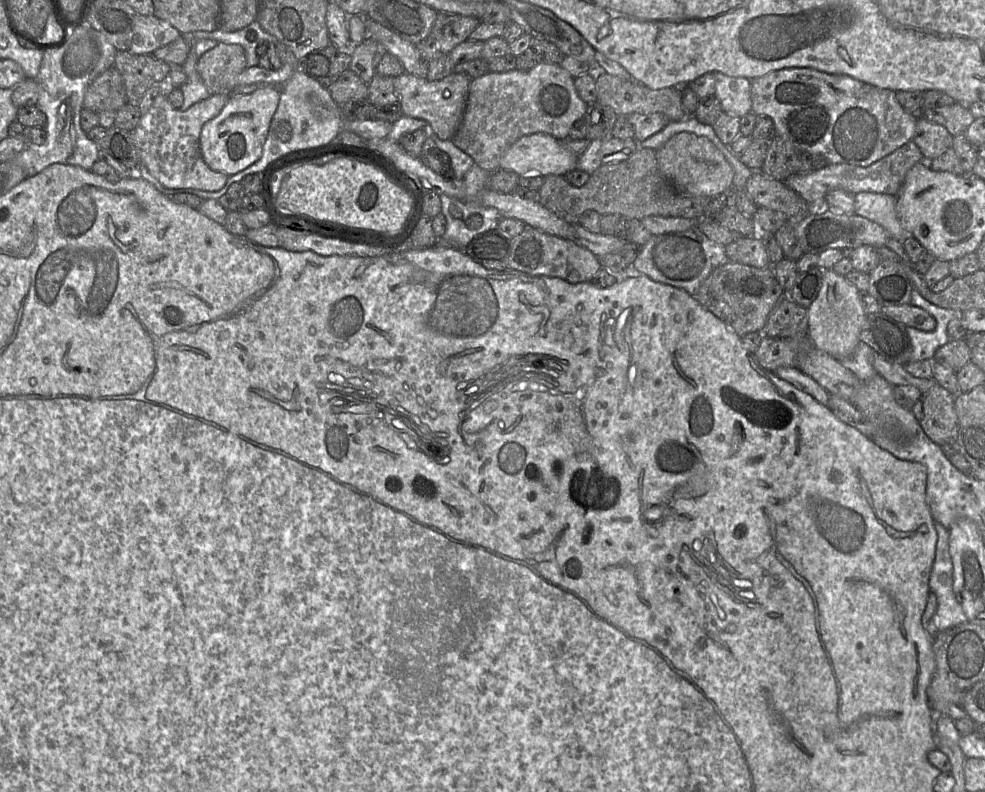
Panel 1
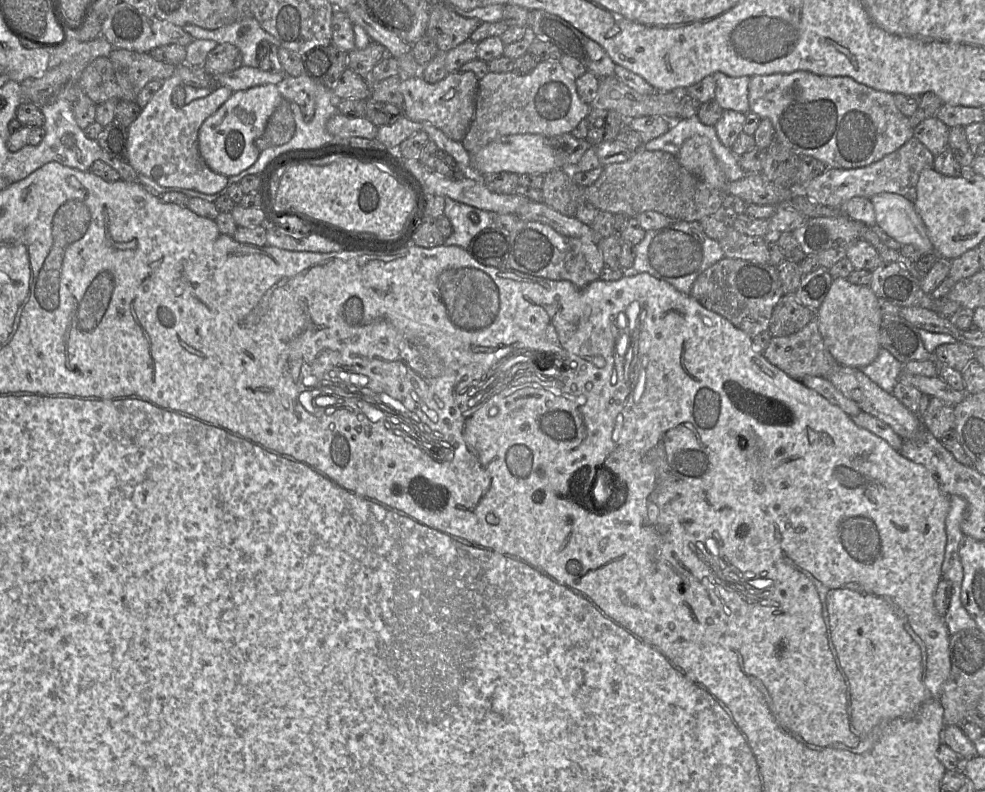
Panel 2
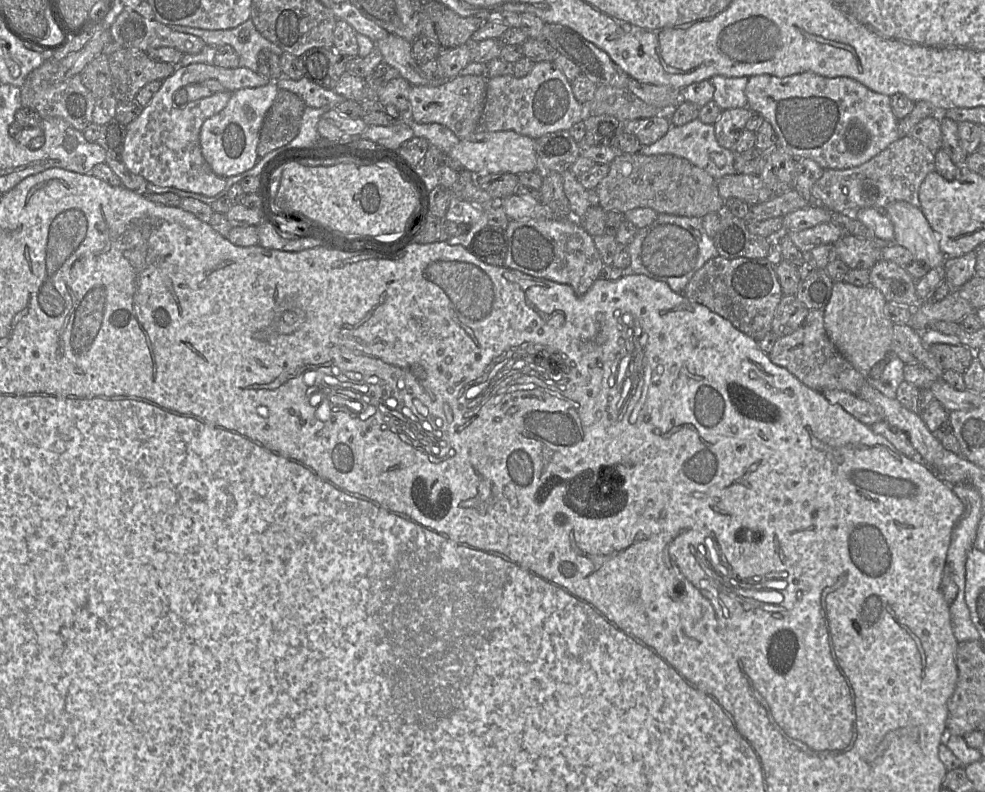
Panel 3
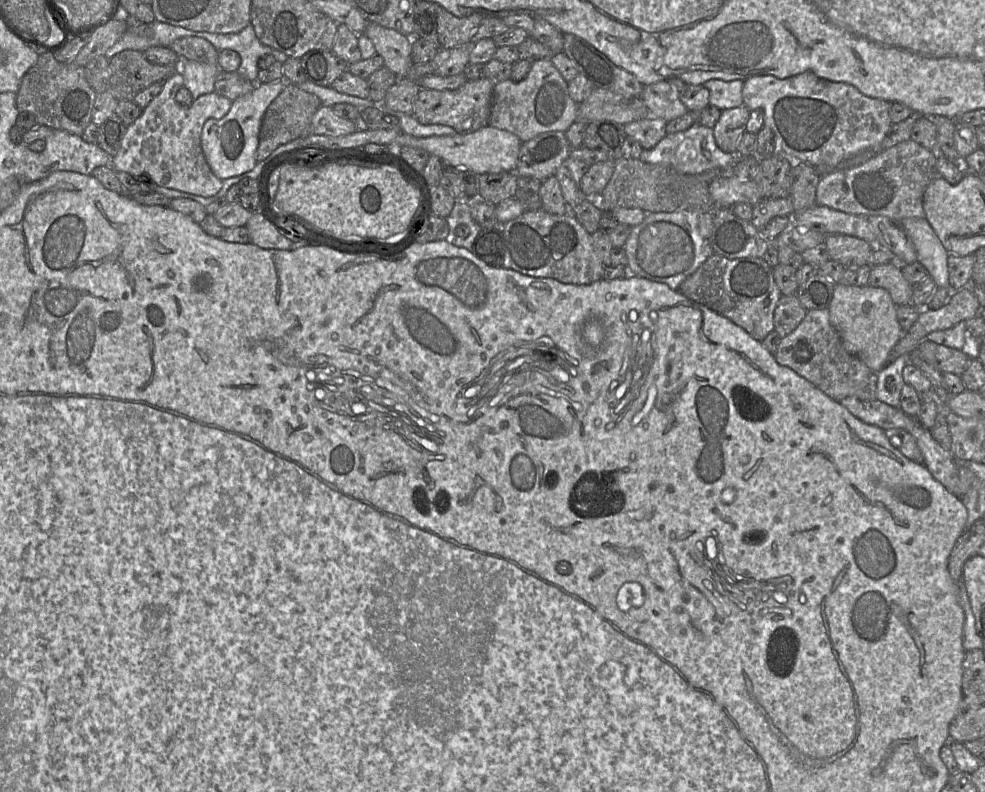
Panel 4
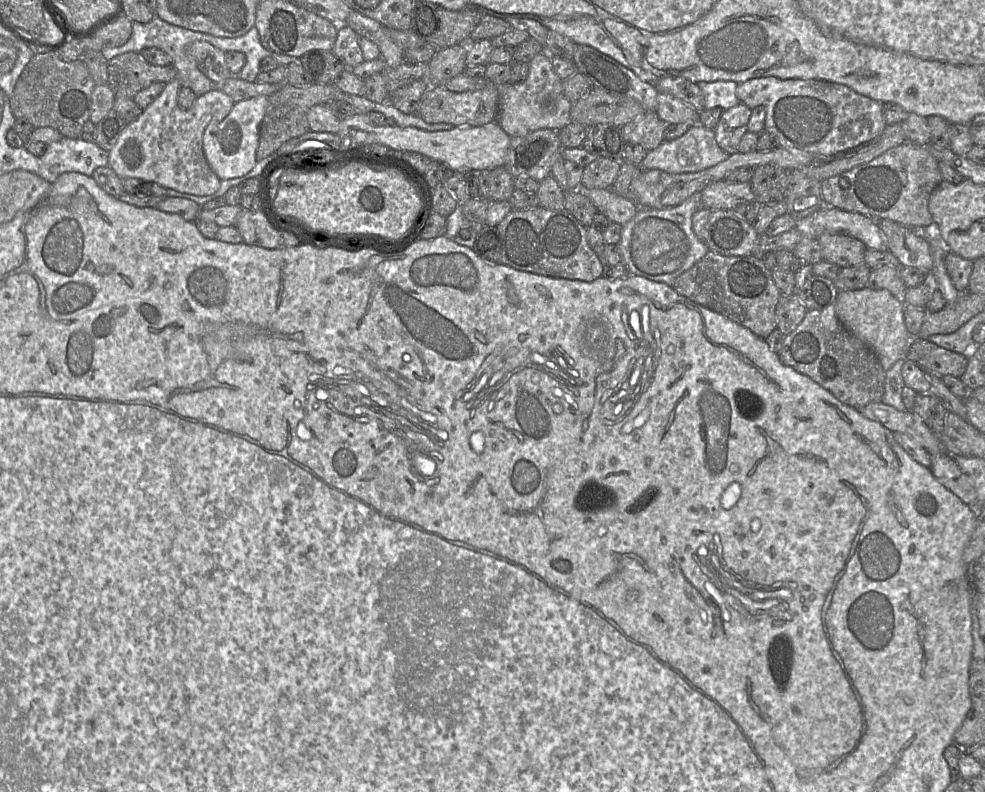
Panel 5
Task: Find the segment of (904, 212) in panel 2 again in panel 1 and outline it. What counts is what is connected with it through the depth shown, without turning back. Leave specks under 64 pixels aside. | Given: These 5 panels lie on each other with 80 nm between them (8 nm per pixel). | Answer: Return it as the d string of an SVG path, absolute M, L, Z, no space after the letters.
M871 192L855 194L854 214L879 224L891 237L900 241L910 236L899 222L896 213L896 197L893 195Z

